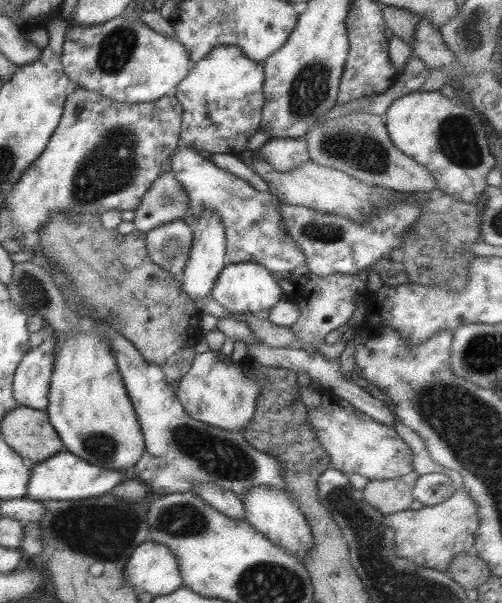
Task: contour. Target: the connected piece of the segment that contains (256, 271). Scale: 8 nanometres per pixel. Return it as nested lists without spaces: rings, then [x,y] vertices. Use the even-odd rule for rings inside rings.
[[[239,262],[226,264],[213,283],[210,296],[221,308],[232,314],[251,315],[271,309],[283,300],[282,288],[273,280],[271,273],[260,264]]]

